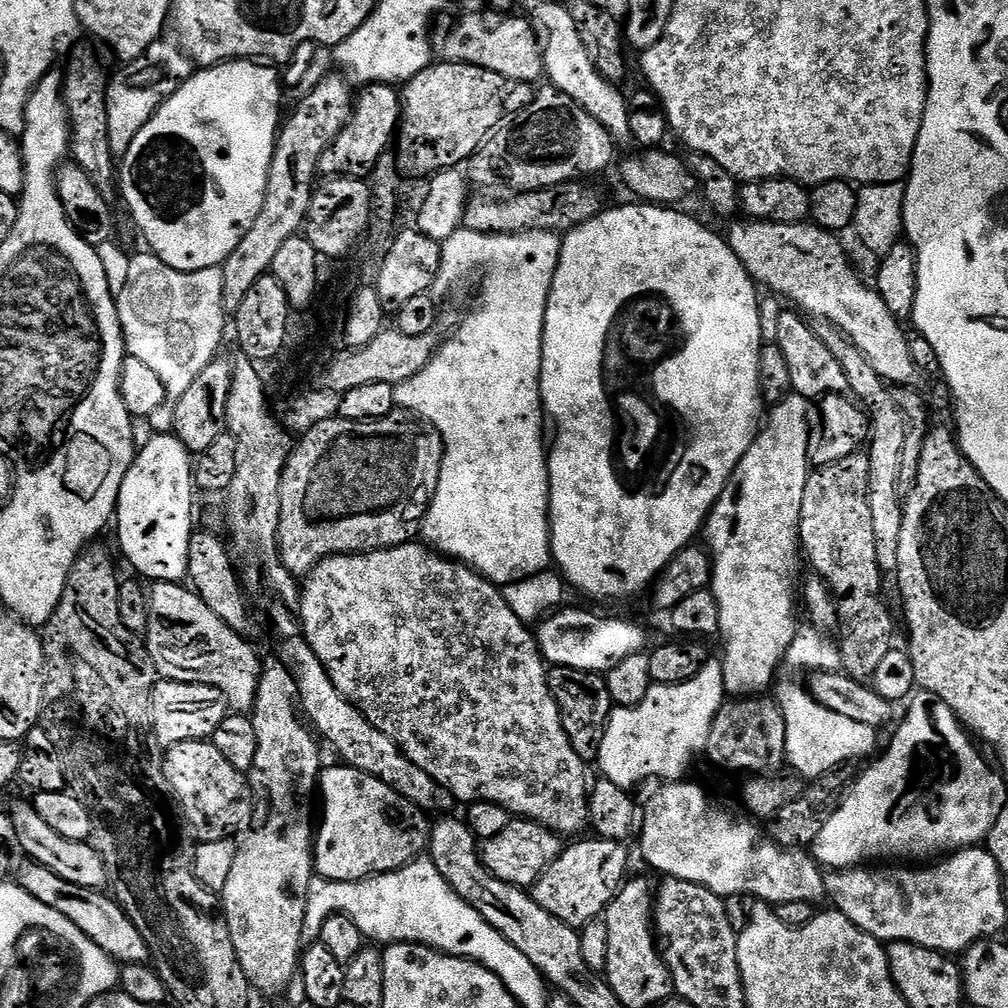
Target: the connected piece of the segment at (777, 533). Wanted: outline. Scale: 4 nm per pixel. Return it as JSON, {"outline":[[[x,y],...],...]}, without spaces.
{"outline":[[[795,394],[787,396],[781,404],[775,405],[767,413],[766,423],[761,427],[760,432],[756,436],[756,440],[750,446],[750,450],[746,450],[746,454],[742,454],[742,462],[738,462],[738,466],[734,470],[734,474],[728,480],[728,485],[722,490],[722,494],[718,498],[716,505],[712,507],[712,513],[708,519],[704,521],[702,529],[703,539],[706,541],[706,547],[712,554],[712,582],[710,591],[714,594],[714,598],[718,602],[718,610],[720,611],[720,631],[719,635],[724,636],[724,656],[722,655],[722,663],[724,666],[724,691],[732,698],[751,698],[754,696],[765,695],[773,687],[772,679],[776,676],[776,671],[782,668],[785,663],[787,650],[790,649],[797,631],[796,624],[796,604],[798,608],[798,580],[796,584],[796,575],[800,572],[800,564],[802,568],[802,549],[800,546],[800,515],[802,514],[802,490],[806,490],[806,482],[808,481],[808,473],[810,465],[808,462],[808,429],[810,427],[810,400],[806,396],[797,396]]]}

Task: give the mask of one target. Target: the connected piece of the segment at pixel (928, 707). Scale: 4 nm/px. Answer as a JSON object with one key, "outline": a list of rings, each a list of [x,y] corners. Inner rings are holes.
{"outline":[[[920,690],[911,697],[908,706],[908,713],[900,729],[893,734],[884,757],[873,759],[873,764],[861,774],[860,781],[852,789],[847,789],[836,811],[810,845],[811,855],[825,869],[855,868],[865,862],[916,862],[920,852],[951,854],[961,848],[979,845],[994,826],[1002,803],[1000,791],[1004,788],[1001,773],[984,761],[968,729],[946,702]]]}

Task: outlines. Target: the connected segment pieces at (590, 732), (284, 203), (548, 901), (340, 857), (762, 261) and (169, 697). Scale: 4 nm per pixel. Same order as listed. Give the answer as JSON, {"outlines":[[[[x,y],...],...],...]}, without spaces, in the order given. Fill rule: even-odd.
{"outlines":[[[[549,667],[548,689],[552,691],[558,706],[560,721],[566,730],[566,738],[570,738],[570,746],[574,746],[584,761],[599,761],[602,738],[606,734],[608,719],[614,707],[607,679],[598,672]]],[[[325,75],[318,86],[314,86],[314,90],[303,93],[299,97],[301,100],[296,112],[289,116],[287,113],[279,129],[262,210],[258,218],[254,218],[254,226],[246,230],[242,242],[238,242],[236,249],[224,259],[222,265],[222,302],[225,313],[236,313],[254,284],[271,273],[279,247],[303,229],[314,185],[318,180],[322,154],[332,145],[352,115],[354,92],[349,81],[343,75],[340,76]]],[[[577,839],[572,842],[577,844],[572,844],[569,848],[567,845],[530,889],[534,902],[538,902],[546,914],[554,914],[554,918],[577,930],[592,920],[603,917],[605,908],[626,880],[624,871],[628,868],[628,852],[623,848],[624,844],[620,840],[595,839]]],[[[325,767],[318,781],[318,796],[324,799],[324,817],[320,820],[320,829],[314,832],[312,863],[315,875],[325,880],[364,880],[381,872],[393,872],[417,859],[426,848],[425,813],[378,777],[360,769],[339,767]]],[[[811,222],[744,223],[748,224],[736,224],[726,232],[726,239],[757,285],[765,284],[769,293],[779,294],[785,301],[788,299],[792,303],[789,305],[809,317],[821,316],[825,325],[835,327],[862,352],[866,362],[889,385],[912,384],[918,379],[910,358],[909,333],[900,329],[903,328],[901,321],[886,310],[886,302],[882,302],[875,287],[868,285],[867,288],[860,281],[833,233]]],[[[177,680],[160,682],[152,689],[152,699],[148,701],[150,732],[156,735],[161,746],[186,742],[187,740],[208,740],[218,730],[218,726],[230,715],[227,700],[215,686],[205,684],[183,684]]]]}

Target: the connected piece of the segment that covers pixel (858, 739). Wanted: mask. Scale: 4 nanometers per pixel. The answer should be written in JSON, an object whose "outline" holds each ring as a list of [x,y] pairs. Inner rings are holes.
{"outline":[[[784,684],[778,688],[775,689],[777,692],[774,692],[774,696],[786,718],[786,734],[790,745],[786,760],[802,775],[819,778],[839,769],[839,764],[844,764],[855,756],[873,755],[871,752],[876,744],[877,729],[850,722],[850,718],[842,714],[834,714],[834,710],[828,710],[826,706],[819,704],[807,687]]]}

